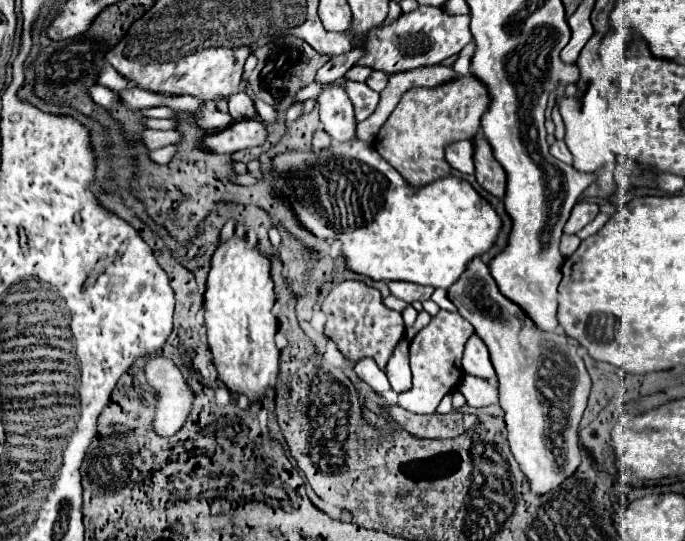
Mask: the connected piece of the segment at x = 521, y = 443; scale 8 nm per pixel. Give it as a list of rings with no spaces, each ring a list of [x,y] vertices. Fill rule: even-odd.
[[[472,258],[468,262],[468,268],[460,276],[460,280],[456,280],[448,288],[448,298],[458,308],[458,314],[472,324],[474,332],[480,336],[480,340],[484,340],[490,352],[490,360],[500,382],[498,392],[500,392],[500,406],[504,410],[504,422],[508,430],[506,438],[510,444],[510,452],[514,454],[522,474],[530,482],[530,492],[534,496],[544,496],[548,492],[554,492],[554,488],[560,488],[562,482],[574,476],[580,466],[578,424],[592,388],[582,358],[568,344],[564,334],[540,332],[514,302],[502,296],[494,278],[490,276],[488,264],[484,264],[482,258]]]

